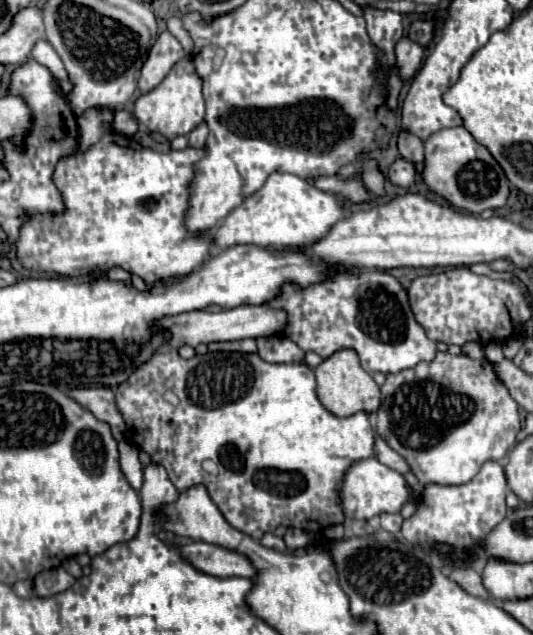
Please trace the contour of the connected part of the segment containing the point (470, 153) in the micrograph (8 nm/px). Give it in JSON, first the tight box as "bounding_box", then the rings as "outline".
{"bounding_box":[422,126,510,214],"outline":[[[464,126],[442,128],[428,136],[424,142],[424,168],[422,182],[434,194],[440,194],[454,208],[466,210],[470,214],[480,214],[486,208],[500,208],[506,204],[510,194],[510,184],[498,166],[496,160],[488,154],[484,146],[480,146]]]}

